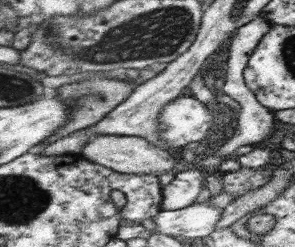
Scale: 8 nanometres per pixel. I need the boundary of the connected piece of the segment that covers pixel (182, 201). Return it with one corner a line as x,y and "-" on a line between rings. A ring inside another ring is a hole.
190,169
176,174
163,188
163,210
180,210
193,205
206,186
206,170

